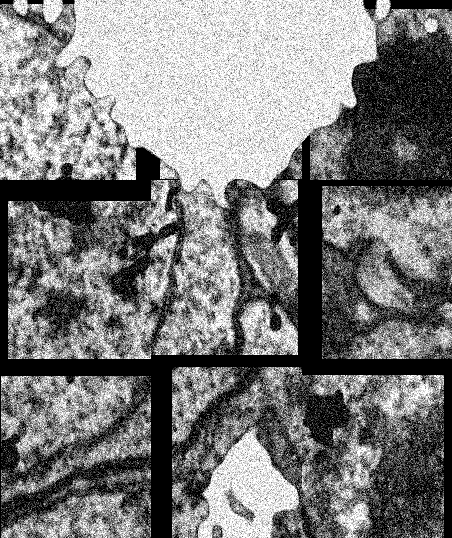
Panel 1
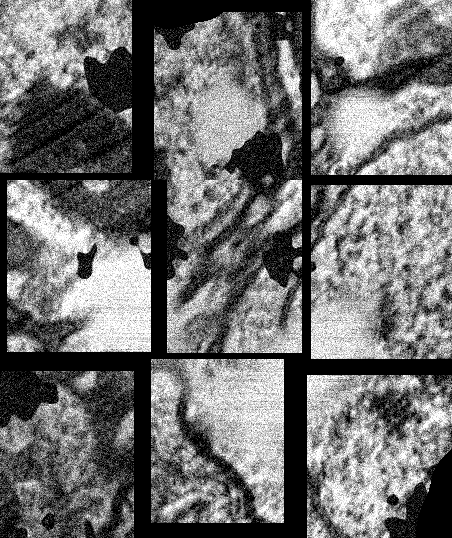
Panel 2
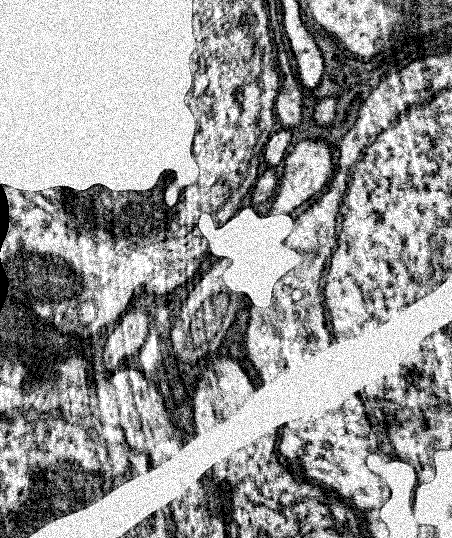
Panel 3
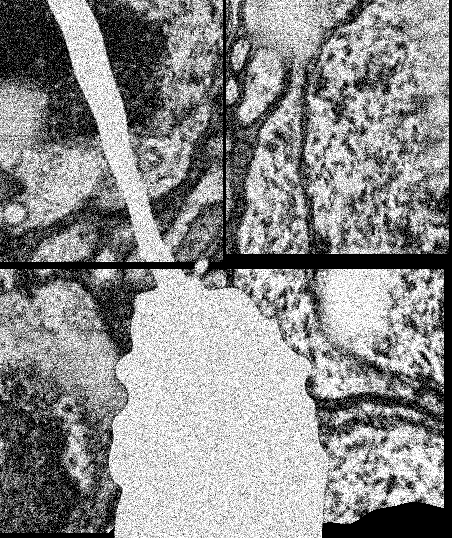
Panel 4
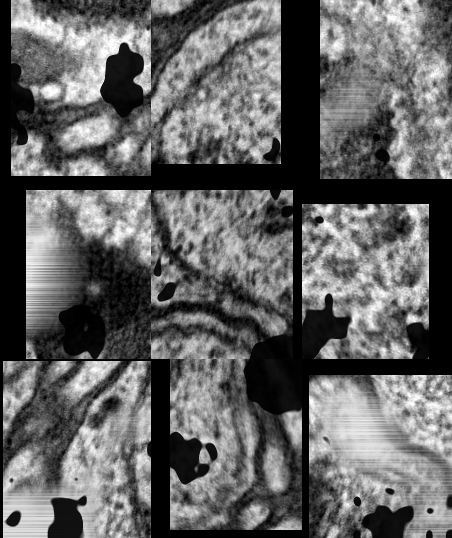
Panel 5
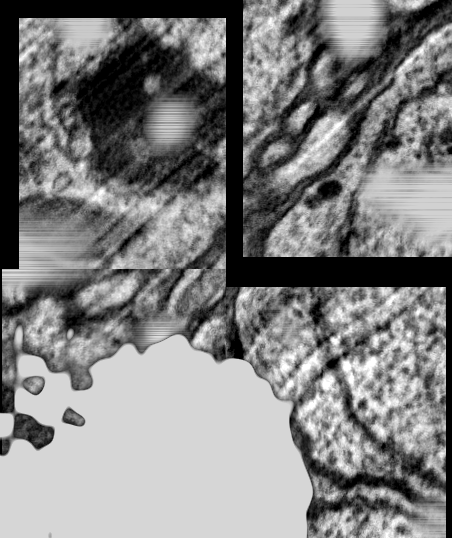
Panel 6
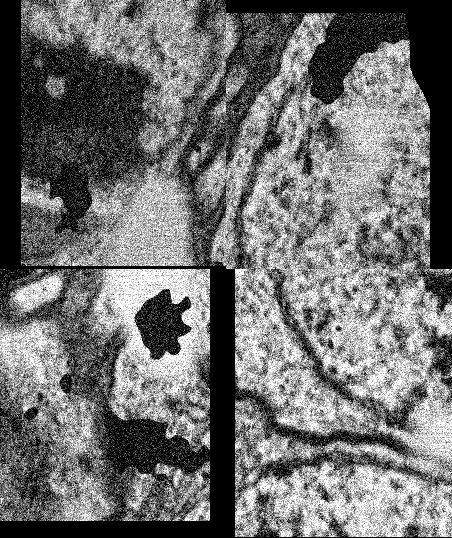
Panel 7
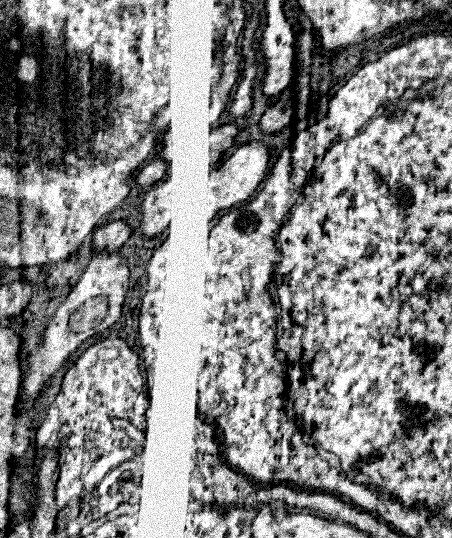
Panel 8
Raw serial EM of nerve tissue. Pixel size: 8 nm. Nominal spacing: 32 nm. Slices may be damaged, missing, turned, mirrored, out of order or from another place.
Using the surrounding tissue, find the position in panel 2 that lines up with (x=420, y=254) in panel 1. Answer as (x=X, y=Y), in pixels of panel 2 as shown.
(x=73, y=291)

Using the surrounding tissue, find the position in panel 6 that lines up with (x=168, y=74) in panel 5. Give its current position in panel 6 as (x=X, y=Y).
(x=407, y=66)

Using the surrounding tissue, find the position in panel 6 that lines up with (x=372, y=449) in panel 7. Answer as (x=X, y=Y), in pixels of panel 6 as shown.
(x=386, y=493)

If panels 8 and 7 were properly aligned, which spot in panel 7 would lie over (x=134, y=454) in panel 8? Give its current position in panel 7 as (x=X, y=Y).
(x=199, y=436)

